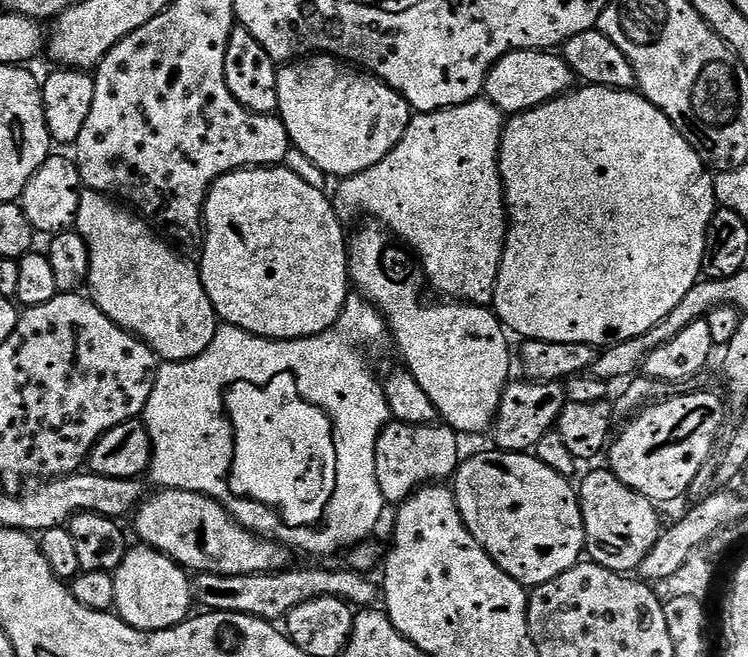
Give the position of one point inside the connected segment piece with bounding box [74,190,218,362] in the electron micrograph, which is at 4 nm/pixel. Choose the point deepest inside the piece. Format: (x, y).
(136, 278)

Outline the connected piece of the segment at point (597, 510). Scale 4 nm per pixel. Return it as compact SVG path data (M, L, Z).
M601 466L578 484L582 522L586 530L587 555L591 563L601 564L615 572L632 574L642 558L650 554L662 531L657 505L642 494L630 490L607 467Z

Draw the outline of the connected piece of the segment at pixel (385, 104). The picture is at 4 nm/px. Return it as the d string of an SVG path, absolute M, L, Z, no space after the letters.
M312 54L307 58L297 58L285 63L277 71L276 77L278 78L278 115L286 126L291 147L302 150L302 154L306 154L306 158L310 158L310 162L314 162L314 166L319 166L329 178L352 176L355 172L365 172L370 166L374 166L383 156L390 154L390 150L394 150L398 146L402 134L406 134L408 123L411 122L414 115L413 109L409 104L393 88L383 84L377 76L372 75L371 72L365 72L359 67L353 66L351 63L345 62L335 56Z

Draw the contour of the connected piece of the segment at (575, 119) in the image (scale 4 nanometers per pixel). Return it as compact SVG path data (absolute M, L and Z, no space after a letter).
M580 86L580 89L578 88L565 95L557 96L554 100L547 100L546 103L540 104L528 112L515 113L504 125L504 136L500 139L500 177L504 183L504 207L508 210L508 233L504 239L504 253L494 286L491 307L505 329L512 334L517 332L524 340L541 340L542 342L558 342L559 344L578 342L579 344L590 344L593 348L600 350L605 346L621 344L623 340L638 338L638 334L646 334L646 330L650 330L650 326L658 326L658 322L662 322L662 318L666 318L666 314L670 314L670 310L674 310L674 306L678 306L678 302L682 302L682 298L686 298L686 294L690 294L690 290L702 276L701 268L704 252L707 249L707 230L711 224L712 216L717 212L718 205L712 185L714 176L709 165L705 164L699 153L694 151L690 142L686 142L686 138L672 125L670 118L666 114L662 114L662 110L658 110L652 105L643 94L637 94L635 91L620 92L616 88L595 86Z

